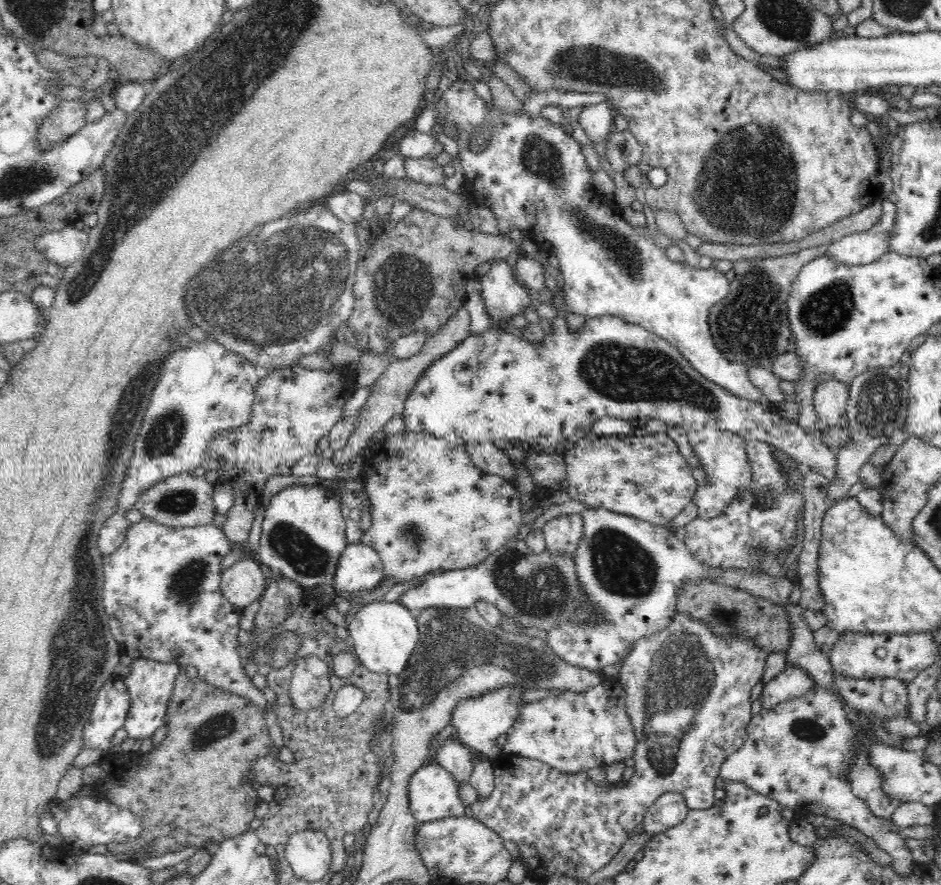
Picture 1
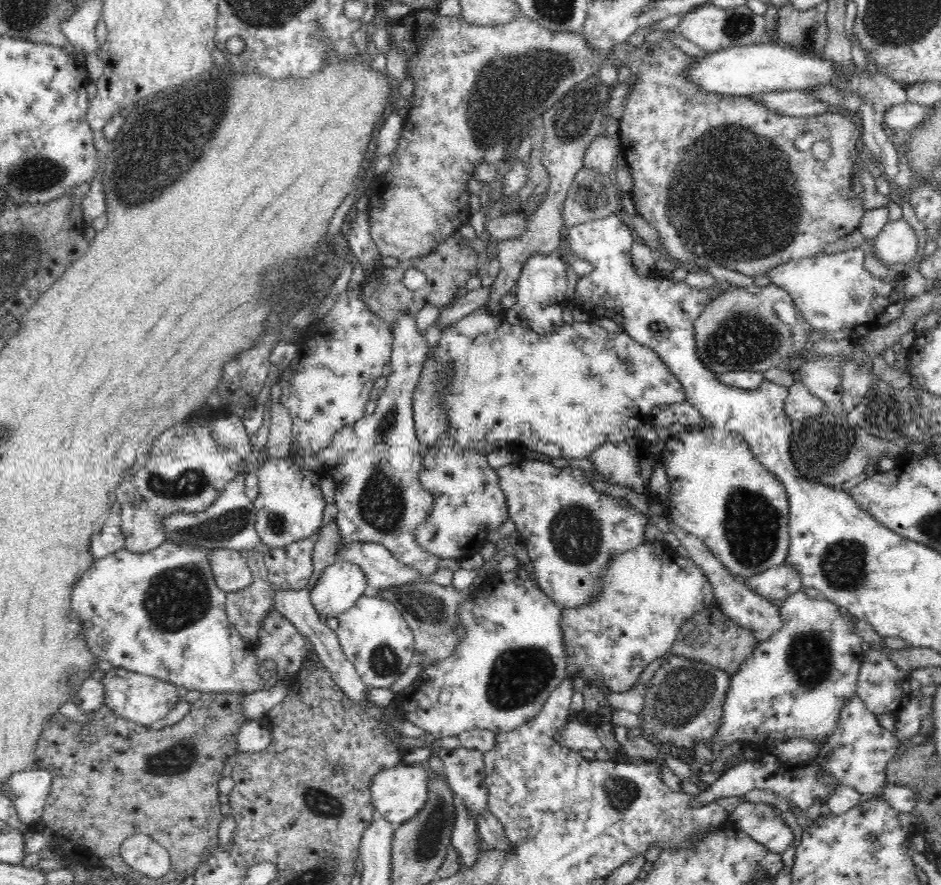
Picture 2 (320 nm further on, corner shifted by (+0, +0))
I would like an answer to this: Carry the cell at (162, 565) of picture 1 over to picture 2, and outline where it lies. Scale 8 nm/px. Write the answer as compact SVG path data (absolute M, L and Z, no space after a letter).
M164 541L158 548L154 548L150 552L134 554L124 548L114 554L95 560L89 569L75 582L71 598L74 613L78 615L84 629L86 629L84 639L86 639L86 645L92 651L92 655L98 657L98 660L107 661L112 667L124 668L137 674L171 682L176 686L185 686L188 690L200 690L202 693L242 693L247 695L251 692L258 692L258 690L266 690L276 686L276 679L267 682L261 678L263 669L260 667L258 659L256 659L254 649L244 646L242 637L238 635L238 631L228 621L228 614L226 613L227 594L220 590L216 584L210 568L209 552L210 550L206 548Z

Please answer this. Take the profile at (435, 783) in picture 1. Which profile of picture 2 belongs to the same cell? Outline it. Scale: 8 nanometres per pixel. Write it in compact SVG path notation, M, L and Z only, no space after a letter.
M403 763L377 772L369 788L375 812L388 820L395 829L409 821L426 804L430 774L432 771L424 769L423 764Z

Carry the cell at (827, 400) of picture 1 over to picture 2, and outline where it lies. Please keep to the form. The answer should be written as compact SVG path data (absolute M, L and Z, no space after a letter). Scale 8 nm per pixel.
M800 379L789 387L789 396L784 403L784 410L792 421L816 416L826 408L824 401L812 395Z

